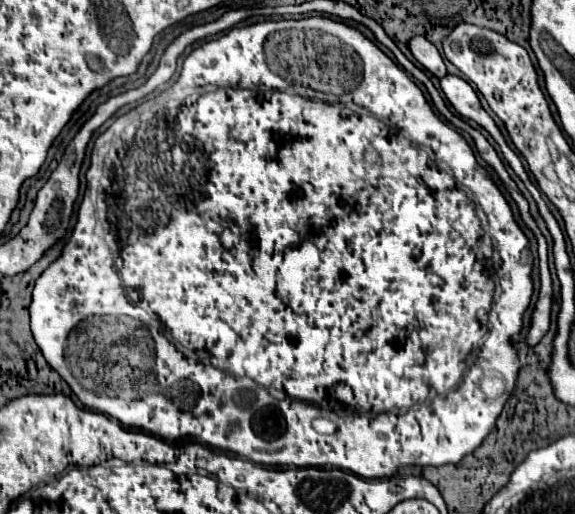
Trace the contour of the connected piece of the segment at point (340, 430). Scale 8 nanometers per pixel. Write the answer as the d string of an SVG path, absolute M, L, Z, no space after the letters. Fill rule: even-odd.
M311 16L311 18L301 18L301 20L263 20L263 22L257 22L257 24L251 24L251 26L235 26L235 28L233 28L233 30L229 30L229 32L227 32L227 34L223 34L223 36L221 36L221 38L217 38L217 40L211 40L211 42L205 42L205 44L201 44L201 46L197 46L197 48L195 48L195 50L191 50L191 52L189 52L189 56L187 56L187 58L185 58L185 62L183 62L183 68L181 68L181 74L179 74L179 78L177 78L177 82L175 82L175 84L173 84L173 86L171 86L171 88L167 88L167 90L163 90L163 92L161 92L161 94L157 94L157 96L155 96L155 98L151 98L151 100L143 100L143 102L141 102L141 104L139 104L139 106L135 106L135 108L131 108L131 110L129 110L129 112L127 112L127 114L125 114L125 116L119 116L119 118L115 118L115 122L113 122L113 124L111 124L111 126L109 126L109 128L107 128L107 130L105 130L105 132L102 132L102 133L101 133L101 134L99 134L99 135L98 135L98 136L97 136L97 138L96 138L96 139L95 139L95 142L94 142L94 147L93 147L93 150L92 150L92 153L91 153L91 156L90 156L90 160L91 160L91 167L90 167L90 168L89 168L89 170L90 170L90 169L91 169L91 168L92 168L92 169L93 169L93 168L94 168L94 169L99 169L99 170L100 170L100 171L101 171L101 173L103 173L103 176L101 176L101 180L99 180L99 190L97 190L97 204L95 204L95 206L97 206L97 216L99 216L99 224L101 224L101 226L99 226L99 230L97 230L97 228L95 228L95 224L97 224L97 218L95 218L95 206L93 206L93 203L92 203L92 202L91 202L91 201L90 201L90 200L84 200L84 199L83 199L83 201L82 201L82 202L81 202L81 204L80 204L80 206L79 206L79 210L78 210L78 215L77 215L77 222L76 222L76 225L75 225L75 227L74 227L74 229L73 229L73 231L72 231L72 233L71 233L71 236L70 236L70 238L69 238L69 240L67 240L67 244L65 244L65 246L63 246L63 250L61 250L61 256L59 256L59 258L57 258L57 260L55 260L55 262L53 262L53 264L51 264L51 266L49 266L49 268L47 268L47 270L45 270L45 272L43 272L43 274L41 274L41 276L39 276L39 278L37 278L37 282L35 282L35 288L33 288L33 302L31 302L31 306L29 306L29 312L31 312L31 332L33 332L33 338L35 338L35 342L37 342L37 346L39 346L39 348L41 348L41 352L43 352L43 356L45 356L45 360L47 360L47 362L49 362L49 364L51 364L51 368L53 368L53 370L57 370L57 372L59 372L59 376L61 376L61 378L63 378L63 380L65 380L65 382L67 382L67 384L69 384L69 388L71 388L71 390L73 390L73 394L75 394L75 396L77 396L77 398L79 398L79 400L81 400L81 404L83 404L83 406L87 406L87 408L93 408L93 410L99 410L99 412L101 412L101 414L109 414L109 416L113 416L113 418L115 418L115 420L119 420L119 422L121 422L121 424L125 424L125 426L135 426L135 428L143 428L143 430L147 430L147 432L151 432L151 434L155 434L155 436L159 436L159 438L163 438L163 440L169 440L169 442L177 442L177 440L179 440L179 438L195 438L195 440L199 440L199 442L203 442L203 444L207 444L207 446L211 446L211 448L219 448L219 450L225 450L225 452L233 452L233 454L237 454L237 456L241 456L241 458L247 458L247 460L251 460L251 462L255 462L255 464L263 464L263 466L293 466L293 467L297 467L297 468L309 468L309 467L315 467L315 468L321 468L321 467L322 467L322 466L323 466L323 467L327 467L327 466L328 466L328 467L337 467L337 468L345 468L345 470L351 470L351 472L353 472L353 474L357 474L357 476L363 476L363 478L389 478L389 476L393 476L393 474L397 474L397 472L399 472L399 470L401 470L401 468L407 468L407 466L417 466L417 468L425 468L425 466L445 466L445 464L457 464L457 462L461 462L461 460L463 460L463 458L465 458L465 456L467 456L467 454L471 454L471 452L473 452L473 450L475 450L475 448L477 448L477 446L479 446L479 444L481 444L481 442L483 442L483 440L485 440L485 438L487 438L487 434L491 434L491 432L493 432L493 430L495 430L495 422L497 422L497 418L499 418L499 414L501 414L501 410L503 410L503 406L505 406L505 404L507 404L507 400L509 400L509 398L511 398L511 392L513 392L513 390L515 390L515 382L517 382L517 376L519 376L519 370L521 370L521 364L519 364L519 354L517 354L517 348L515 348L515 344L517 344L517 336L519 336L519 334L521 334L521 330L523 330L523 314L525 314L525 312L527 312L527 308L529 308L529 304L531 304L531 296L533 296L533 278L531 278L531 274L533 274L533 262L534 262L534 259L533 259L533 256L532 256L532 255L531 255L531 251L530 251L530 250L529 250L529 249L530 249L530 243L529 243L529 238L527 238L527 236L525 236L525 232L523 232L523 230L521 230L521 228L519 228L519 224L517 224L517 220L515 220L515 216L513 216L513 210L511 210L511 206L509 206L509 202L507 202L507 198L505 198L505 196L503 196L503 192L501 192L501 190L499 190L499 186L497 186L497 182L495 182L495 180L493 180L493 178L491 178L491 176L489 176L489 172L487 172L487 170L485 170L485 168L481 168L481 164L479 164L479 162L477 162L477 158L475 158L475 152L473 152L473 148L471 148L471 146L469 146L469 144L467 144L467 140L465 140L465 138L463 138L463 136L461 136L461 134L459 134L459 132L457 132L457 130L455 130L455 128L453 128L453 126L449 126L449 124L447 124L447 122L443 122L443 120L441 120L441 118L439 118L439 116L437 116L437 114L435 114L435 112L433 112L433 110L431 110L431 106L429 106L429 102L427 102L427 100L425 100L425 96L423 96L423 92L421 92L421 88L419 88L419 86L417 86L417 84L415 84L415 82L413 82L413 78L411 78L411 76L407 76L407 72L405 72L405 70L401 70L401 68L399 68L399 66L397 66L397 64L395 64L395 62L393 62L393 60L391 60L391 58L389 58L389 56L387 56L387 54L385 54L385 52L383 52L383 50L379 50L379 46L375 46L375 44L373 44L373 42L371 42L371 40L369 40L369 38L367 38L367 36L363 36L363 34L361 34L361 32L359 32L359 30L355 30L355 28L351 28L351 26L347 26L347 24L345 24L345 22L339 22L339 20L333 20L333 18L327 18L327 16ZM277 32L279 32L279 38L281 38L281 46L287 46L287 48L293 48L293 52L301 52L301 54L311 54L311 52L315 52L315 50L317 50L317 32L319 32L319 34L321 34L321 38L319 38L319 48L323 48L323 52L327 52L327 50L329 50L329 56L347 56L347 72L351 72L351 90L353 90L353 92L351 92L351 102L355 102L355 104L357 104L357 106L361 106L361 108L359 108L359 110L349 110L349 108L347 108L347 106L343 106L343 104L341 104L341 102L337 102L337 104L331 104L331 102L325 102L325 100L319 100L319 98L307 98L307 96L299 96L299 94L295 94L295 92L283 92L283 90L287 90L287 82L283 82L283 78L279 78L279 90L275 90L275 88L269 88L269 86L265 86L265 84L263 84L263 78L271 78L271 68L269 68L269 66L267 66L267 60L265 60L265 40L267 40L267 38L269 38L269 36L273 36L273 34L277 34ZM221 78L241 78L241 80L245 80L245 82L241 82L241 84L237 84L237 86L235 86L235 88L233 88L233 86L221 86ZM491 238L495 238L495 240L497 240L497 250L499 250L499 254L501 254L501 268L499 268L499 270L497 270L497 281L496 281L496 289L495 289L495 280L493 280L493 272L491 272L491 266L489 266L489 258L491 258L491 256L493 256L493 244L491 244ZM523 254L525 254L525 255L526 255L526 257L527 257L527 262L523 262L523 260L521 260L521 257L522 257L522 256L523 256ZM139 308L141 308L141 310L143 310L143 312L145 312L145 316L141 316L141 318L139 318ZM89 316L123 316L123 318L89 318ZM65 342L67 342L67 348L65 348L65 352L67 352L67 362L71 362L71 370L75 370L75 376L73 376L73 374L71 374L71 370L69 370L69 366L67 366L67 362L65 362L65 354L63 354L63 346L65 346ZM103 350L111 350L111 354L115 354L115 350L119 350L119 358L127 358L127 362L123 362L123 366L115 366L115 358L111 358L111 370L97 370L97 380L93 380L93 382L89 382L89 390L87 390L87 388L85 388L85 386L79 386L79 382L75 382L75 378L87 378L87 380L91 380L91 378L93 378L93 376L95 376L95 368L97 368L97 366L99 366L99 364L101 364L101 356L103 356ZM469 364L471 364L471 368L469 368L469 370L473 370L473 368L477 368L477 376L469 376L469 370L467 370L467 366L469 366ZM487 372L493 372L493 374L499 374L499 376L503 376L503 378L505 378L505 382L507 382L507 392L505 392L505 394L503 394L503 396L501 396L501 398L499 398L499 400L487 400L487 398L485 398L485 396L483 396L483 392L481 392L481 390L479 390L479 378L481 378L481 376L483 376L483 374L487 374ZM317 418L327 418L327 420L331 420L331 422L333 422L333 424L337 424L337 426L335 426L335 432L333 432L333 434L331 434L331 436L325 436L325 434L321 434L321 432L317 432L317 430L315 430L315 428L313 428L313 420L317 420Z

